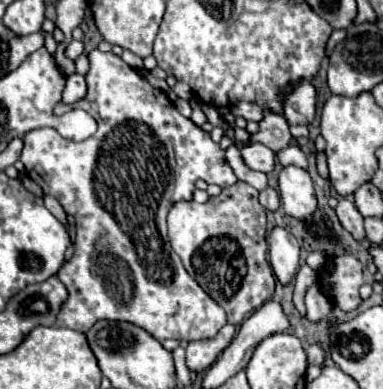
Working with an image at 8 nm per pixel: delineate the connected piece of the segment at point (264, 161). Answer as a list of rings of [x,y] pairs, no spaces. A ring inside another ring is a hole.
[[[247,141],[239,151],[241,151],[241,157],[243,157],[243,161],[249,169],[263,171],[263,173],[273,171],[275,153],[269,147],[265,147],[261,143],[255,143],[255,141]]]

